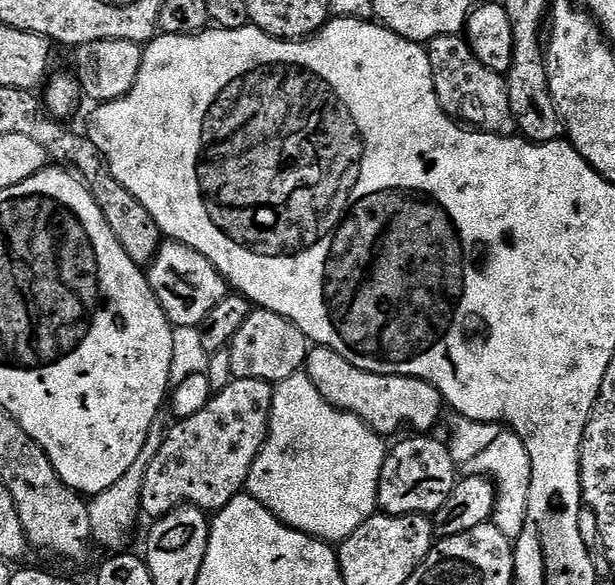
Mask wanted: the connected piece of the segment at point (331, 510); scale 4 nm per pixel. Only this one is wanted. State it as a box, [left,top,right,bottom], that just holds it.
[245,373,388,545]

